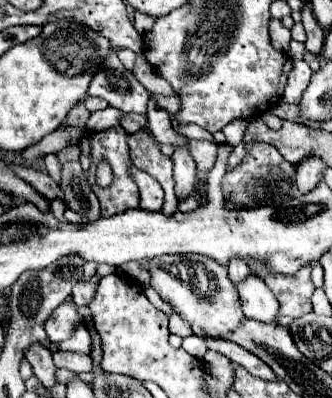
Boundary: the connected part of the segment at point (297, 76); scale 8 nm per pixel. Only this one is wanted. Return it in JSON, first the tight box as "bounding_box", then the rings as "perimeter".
{"bounding_box":[282,61,312,105],"perimeter":[[[294,61],[294,67],[292,67],[290,75],[288,75],[288,85],[286,85],[286,91],[284,91],[282,99],[286,103],[298,105],[300,99],[302,99],[304,89],[310,83],[310,77],[312,77],[312,69],[308,67],[308,63],[306,61]]]}

